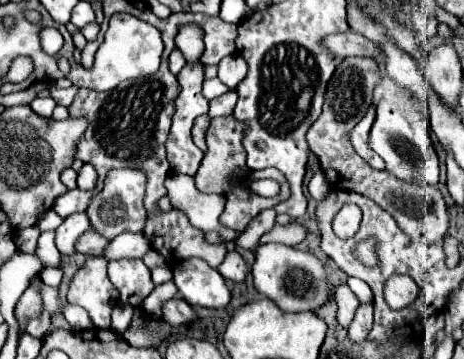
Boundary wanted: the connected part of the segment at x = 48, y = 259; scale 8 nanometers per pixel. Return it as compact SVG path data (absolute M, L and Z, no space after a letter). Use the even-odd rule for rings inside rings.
M53 230L51 232L43 232L39 236L39 244L37 244L35 252L43 260L43 266L59 266L59 262L61 262L61 256L59 256L59 250L57 250L53 238L55 238Z

